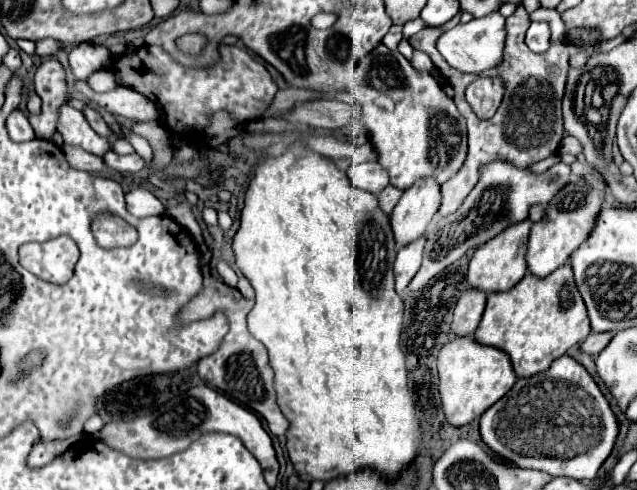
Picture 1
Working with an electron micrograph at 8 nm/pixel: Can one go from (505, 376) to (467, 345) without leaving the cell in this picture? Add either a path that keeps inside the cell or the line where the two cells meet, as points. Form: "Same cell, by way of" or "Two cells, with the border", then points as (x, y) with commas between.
Same cell, by way of (505, 369), (499, 365)

